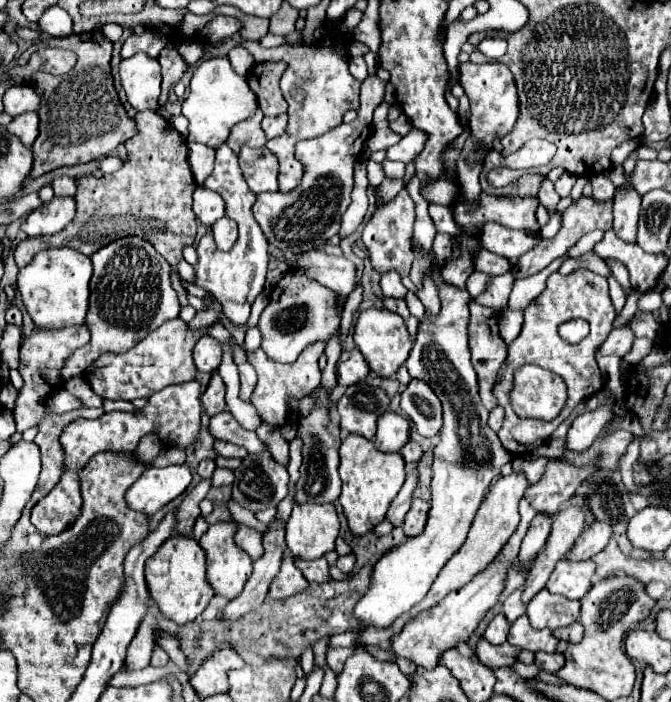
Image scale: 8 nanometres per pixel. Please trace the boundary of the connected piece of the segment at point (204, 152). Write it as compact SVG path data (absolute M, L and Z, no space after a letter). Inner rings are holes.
M189 143L189 165L197 185L203 185L203 181L209 177L209 173L213 171L213 161L215 161L215 149L205 147L201 143L199 145Z

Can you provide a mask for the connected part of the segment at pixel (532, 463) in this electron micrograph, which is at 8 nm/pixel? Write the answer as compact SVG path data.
M537 457L537 459L513 459L513 469L523 469L529 483L537 483L541 479L541 473L545 473L545 467L549 463L549 457Z

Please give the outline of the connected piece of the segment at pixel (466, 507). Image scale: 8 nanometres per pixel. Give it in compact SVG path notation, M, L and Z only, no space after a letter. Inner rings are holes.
M431 251L431 265L423 273L423 279L431 277L439 289L441 311L437 317L429 317L427 313L419 321L419 331L415 345L405 361L409 375L421 379L433 387L435 395L443 403L443 425L439 431L439 445L433 449L433 481L431 481L431 511L427 525L421 535L407 539L397 549L387 551L377 563L371 577L369 591L361 597L355 607L355 617L363 623L363 627L377 625L389 627L399 615L401 607L411 609L419 603L427 591L431 589L435 577L445 567L445 563L459 551L465 543L469 527L475 519L477 509L481 507L489 483L501 473L501 467L513 459L513 455L503 449L499 437L487 425L489 411L481 405L477 391L477 375L471 365L469 345L467 345L467 325L469 325L469 301L471 295L465 289L453 287L441 279L441 265ZM409 595L405 603L403 597Z

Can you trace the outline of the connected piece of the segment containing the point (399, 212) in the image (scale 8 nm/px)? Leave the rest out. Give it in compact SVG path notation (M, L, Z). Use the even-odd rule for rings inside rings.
M405 189L399 191L399 195L389 201L387 205L379 207L371 221L363 229L363 243L369 251L369 261L375 271L397 271L401 277L409 275L413 265L413 251L411 251L411 235L413 235L413 223L415 223L415 205L409 199L409 193Z

